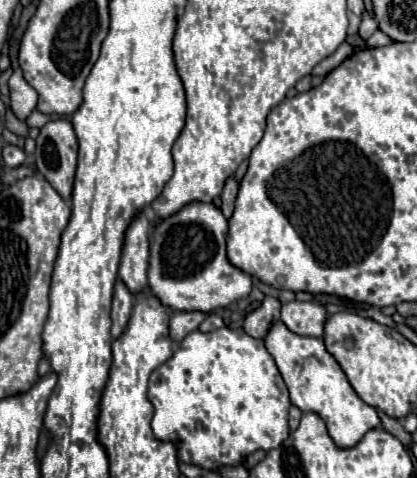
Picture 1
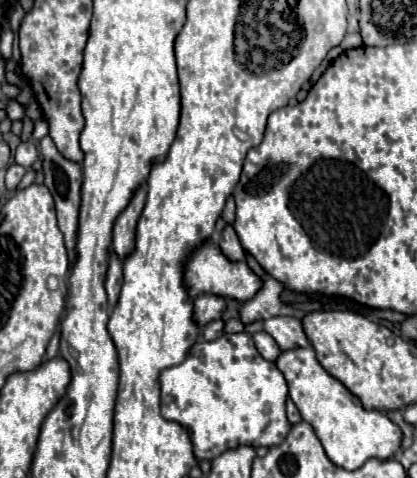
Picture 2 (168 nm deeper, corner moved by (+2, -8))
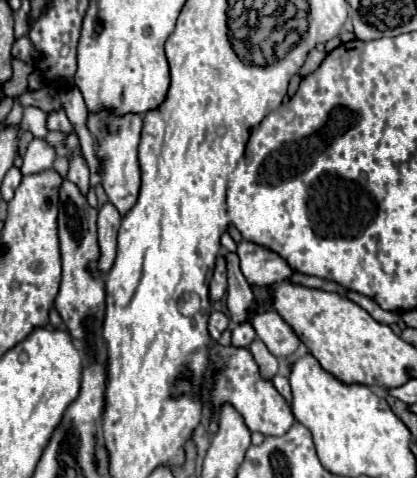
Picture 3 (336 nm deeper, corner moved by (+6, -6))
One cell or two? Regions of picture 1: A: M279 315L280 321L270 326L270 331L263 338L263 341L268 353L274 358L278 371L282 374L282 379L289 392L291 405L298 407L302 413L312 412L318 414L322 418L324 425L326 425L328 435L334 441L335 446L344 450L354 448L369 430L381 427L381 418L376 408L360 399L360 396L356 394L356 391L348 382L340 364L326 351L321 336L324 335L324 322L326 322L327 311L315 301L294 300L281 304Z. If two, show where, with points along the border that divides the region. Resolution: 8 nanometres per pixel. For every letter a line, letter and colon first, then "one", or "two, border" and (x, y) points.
A: two, border (280, 321), (291, 331), (299, 335), (320, 337)

